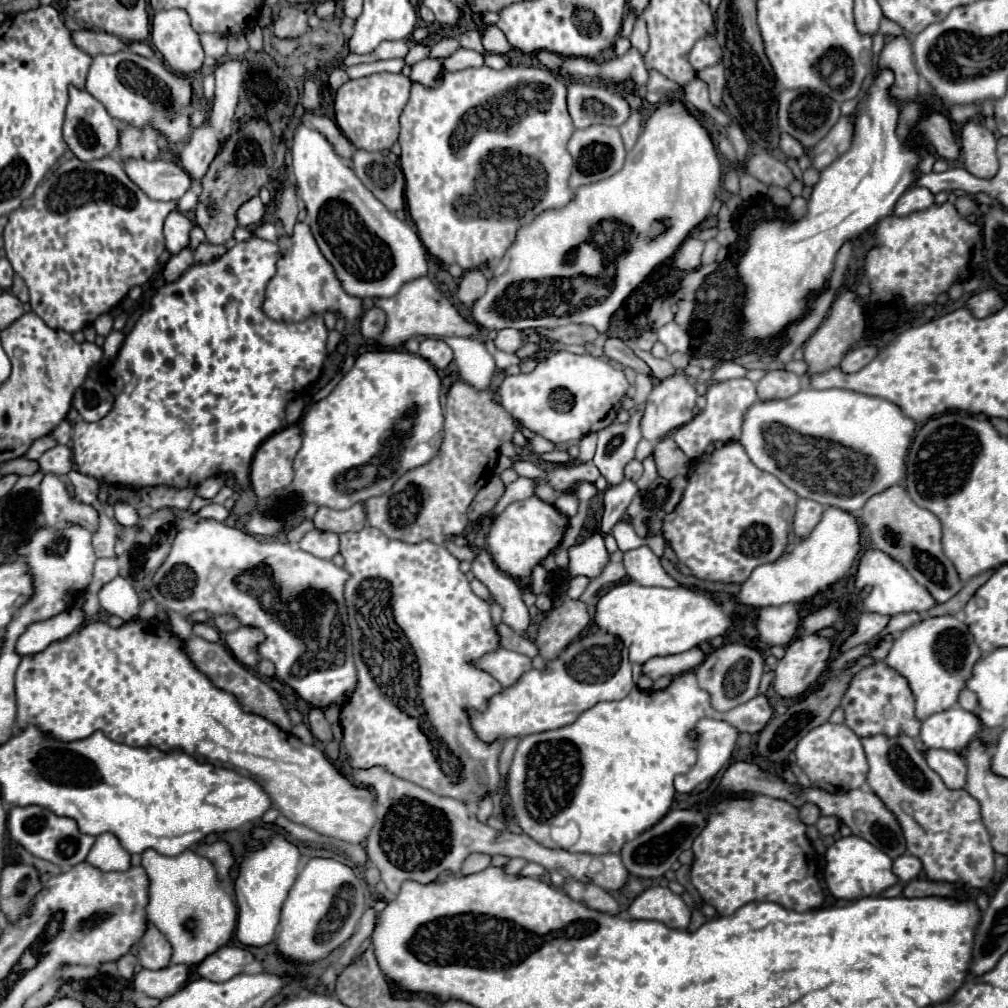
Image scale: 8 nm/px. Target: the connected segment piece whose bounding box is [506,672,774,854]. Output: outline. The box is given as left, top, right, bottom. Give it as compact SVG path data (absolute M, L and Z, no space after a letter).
M694 672L676 676L664 690L640 690L636 686L624 700L600 702L582 712L570 726L520 738L506 778L506 790L512 800L516 822L522 832L538 844L556 848L550 838L550 828L564 826L568 820L574 820L580 828L580 840L570 848L572 852L620 854L620 848L626 842L652 828L652 824L662 820L670 810L676 794L674 776L688 772L696 764L698 738L690 738L690 730L700 718L728 720L740 732L760 732L772 712L774 708L766 696L756 696L728 712L716 712L708 700L708 692L696 684Z

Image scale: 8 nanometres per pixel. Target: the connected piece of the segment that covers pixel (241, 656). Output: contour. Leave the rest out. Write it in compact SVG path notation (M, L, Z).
M240 626L238 630L228 632L224 636L224 644L232 652L232 656L236 660L240 660L240 664L244 664L252 670L260 662L258 646L262 642L264 642L264 632L260 632L258 628L252 628L252 626Z

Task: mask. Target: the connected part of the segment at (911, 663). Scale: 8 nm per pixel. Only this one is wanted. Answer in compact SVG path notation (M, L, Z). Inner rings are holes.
M930 616L920 620L918 624L906 628L900 638L894 640L890 654L886 656L886 664L900 672L916 698L916 716L920 720L948 710L956 704L964 682L972 674L972 666L980 660L982 652L974 642L968 626L956 616Z

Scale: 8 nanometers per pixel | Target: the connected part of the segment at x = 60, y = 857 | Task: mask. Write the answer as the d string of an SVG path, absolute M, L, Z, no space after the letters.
M16 806L16 808L12 808L8 814L8 832L10 832L12 840L18 842L32 856L48 860L48 862L56 864L58 868L70 868L78 862L84 862L90 848L94 846L94 836L82 834L72 818L56 816L50 810L44 810L40 806L26 806L26 808Z

